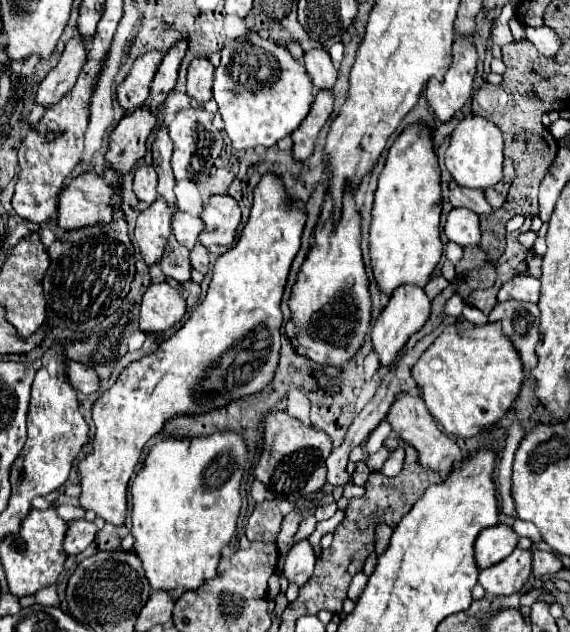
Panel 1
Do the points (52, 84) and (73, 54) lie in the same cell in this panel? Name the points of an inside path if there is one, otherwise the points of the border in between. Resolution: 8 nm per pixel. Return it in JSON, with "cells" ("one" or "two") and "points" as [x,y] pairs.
{"cells":"one","points":[[63,72]]}

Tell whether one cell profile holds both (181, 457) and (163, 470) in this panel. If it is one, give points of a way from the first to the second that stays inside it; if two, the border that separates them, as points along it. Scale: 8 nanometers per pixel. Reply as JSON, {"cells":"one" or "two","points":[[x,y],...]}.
{"cells":"one","points":[[172,462]]}

